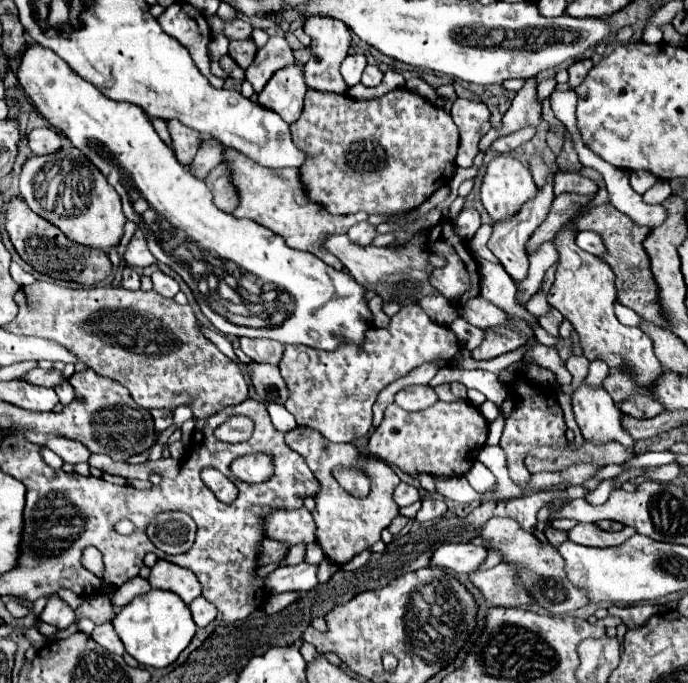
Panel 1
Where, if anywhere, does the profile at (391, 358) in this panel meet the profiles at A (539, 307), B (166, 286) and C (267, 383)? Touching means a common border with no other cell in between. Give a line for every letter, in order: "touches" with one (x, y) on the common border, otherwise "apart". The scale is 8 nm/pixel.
A: apart
B: apart
C: touches (285, 382)

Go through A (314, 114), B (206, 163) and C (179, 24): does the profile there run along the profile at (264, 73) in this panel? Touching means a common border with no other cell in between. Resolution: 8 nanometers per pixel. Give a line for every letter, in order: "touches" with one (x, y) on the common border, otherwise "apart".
A: apart
B: apart
C: apart

